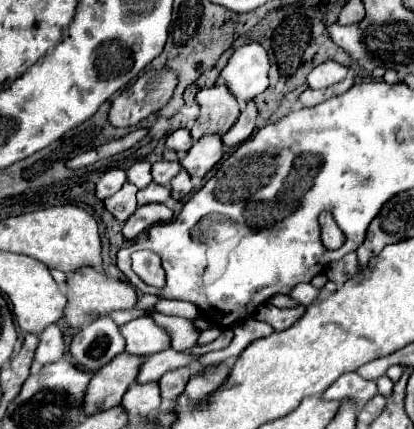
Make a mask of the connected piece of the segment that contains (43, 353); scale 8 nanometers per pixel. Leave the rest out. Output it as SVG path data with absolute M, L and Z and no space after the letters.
M49 325L41 335L39 335L39 345L35 349L35 361L39 361L41 365L47 363L55 363L63 357L65 353L65 341L63 341L63 333L57 325Z

